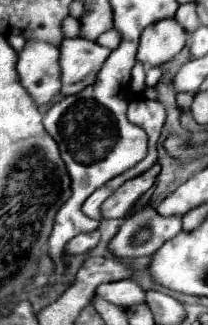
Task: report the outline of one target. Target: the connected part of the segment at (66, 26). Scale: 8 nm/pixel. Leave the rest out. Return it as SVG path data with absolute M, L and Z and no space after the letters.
M69 16L62 22L62 32L66 38L74 38L79 36L80 30L81 24L79 19Z

